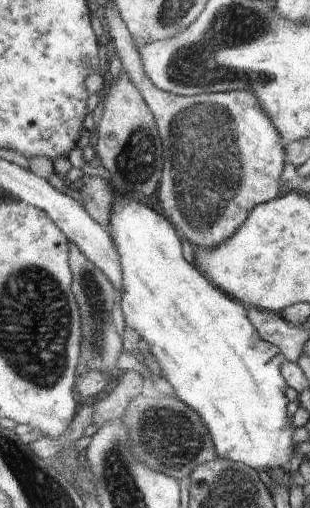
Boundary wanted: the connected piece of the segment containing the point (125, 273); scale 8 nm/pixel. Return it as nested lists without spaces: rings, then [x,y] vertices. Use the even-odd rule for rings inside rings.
[[[114,194],[112,205],[110,205],[110,217],[108,217],[108,233],[110,233],[110,237],[112,237],[112,241],[115,243],[114,247],[116,247],[116,253],[120,257],[120,265],[122,265],[122,283],[124,283],[124,289],[119,292],[120,298],[117,304],[120,321],[125,323],[125,327],[130,327],[130,329],[134,329],[138,333],[139,341],[145,344],[148,351],[152,353],[160,367],[160,375],[170,383],[177,397],[202,417],[204,425],[210,431],[217,457],[245,463],[248,467],[256,467],[256,471],[261,471],[266,476],[268,475],[266,469],[282,468],[286,471],[284,465],[292,459],[292,453],[294,453],[294,441],[292,441],[294,425],[292,424],[293,419],[290,419],[290,415],[286,411],[288,399],[286,399],[284,393],[288,389],[288,384],[282,372],[285,357],[280,349],[269,341],[264,341],[258,335],[256,328],[252,325],[250,319],[248,319],[248,315],[246,315],[246,310],[240,303],[233,300],[227,293],[220,291],[219,288],[210,282],[207,276],[199,271],[199,268],[190,265],[184,259],[184,255],[182,255],[182,243],[180,243],[178,235],[174,233],[172,225],[162,215],[158,215],[156,211],[148,209],[147,205],[138,203],[134,199]]]

